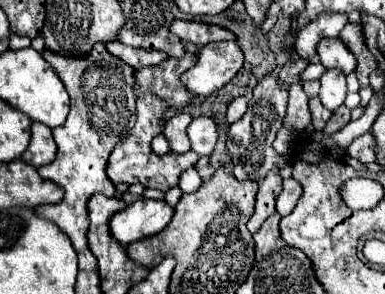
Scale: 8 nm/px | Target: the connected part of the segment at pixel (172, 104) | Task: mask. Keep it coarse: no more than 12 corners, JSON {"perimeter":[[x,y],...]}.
{"perimeter":[[196,56],[168,58],[134,74],[140,90],[150,90],[168,108],[182,110],[192,94],[180,74]]}

